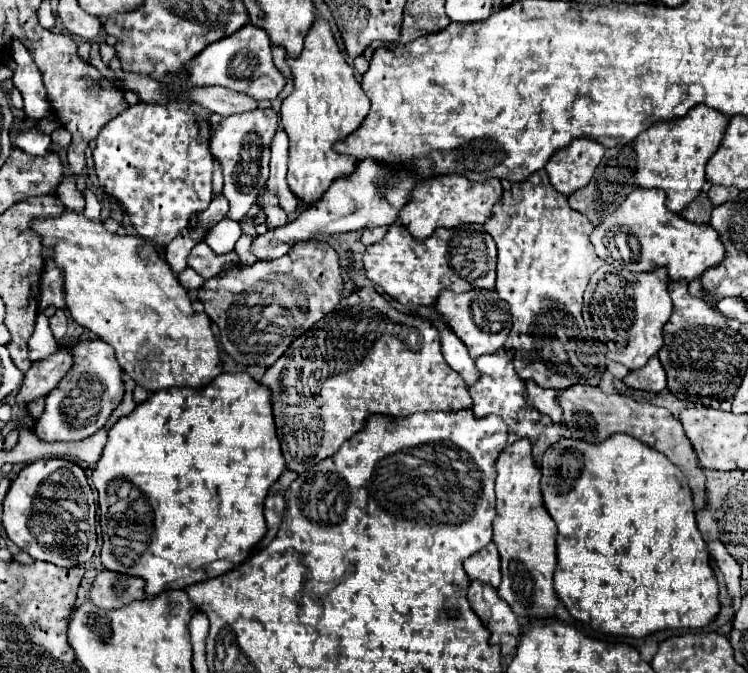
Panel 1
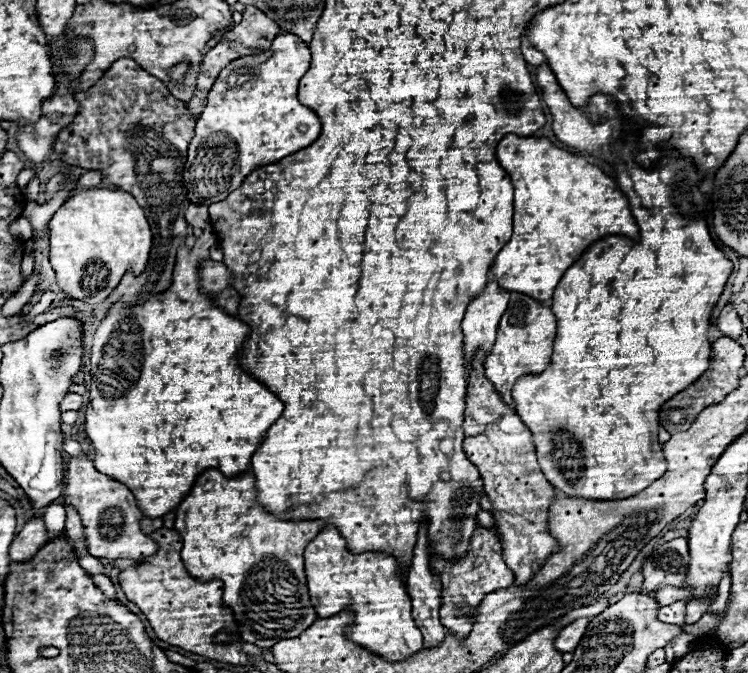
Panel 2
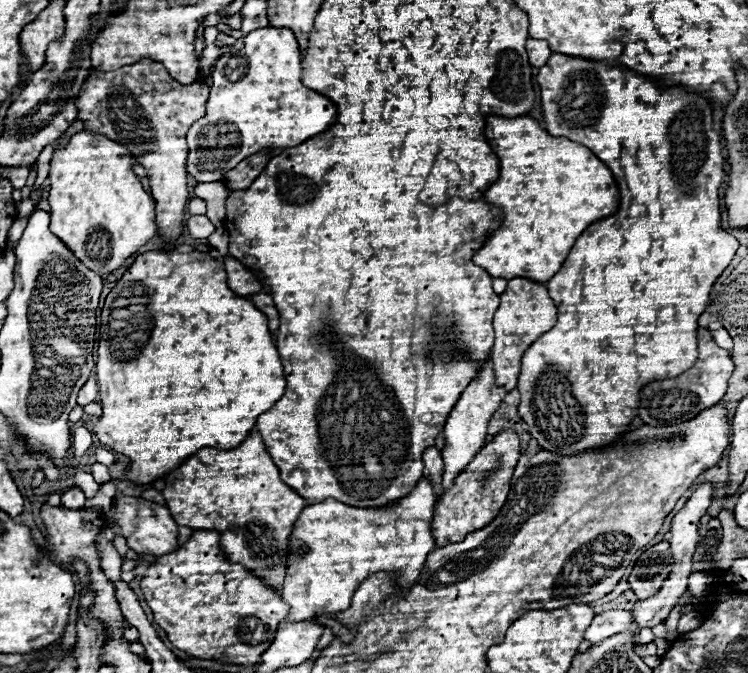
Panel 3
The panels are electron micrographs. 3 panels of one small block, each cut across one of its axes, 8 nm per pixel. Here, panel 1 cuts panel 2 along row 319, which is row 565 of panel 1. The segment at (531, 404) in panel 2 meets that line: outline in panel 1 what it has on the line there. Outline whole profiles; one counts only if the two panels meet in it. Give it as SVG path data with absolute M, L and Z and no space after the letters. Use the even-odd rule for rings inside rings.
M612 434L598 444L590 444L586 440L576 440L576 438L562 438L544 452L540 468L542 468L544 506L558 526L558 540L556 540L558 564L554 570L554 590L562 598L562 602L566 604L566 608L574 620L588 624L592 628L598 628L602 632L608 632L608 634L624 634L624 636L642 638L650 632L658 632L658 630L666 630L666 628L702 628L710 620L716 618L716 614L720 610L718 582L710 568L708 548L698 530L692 492L690 492L688 480L680 472L680 468L676 468L670 460L666 460L656 448L652 448L628 434Z

